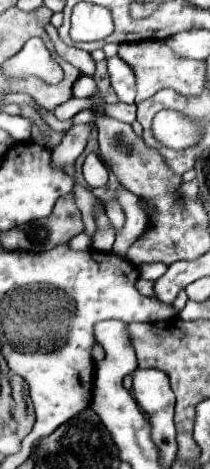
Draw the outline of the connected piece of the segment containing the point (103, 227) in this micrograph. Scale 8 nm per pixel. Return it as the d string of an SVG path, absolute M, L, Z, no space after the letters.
M104 206L98 208L96 222L98 222L98 232L92 238L92 248L98 250L98 252L110 252L116 236L114 236L114 226L110 224L110 220L108 220L108 216L104 212Z

